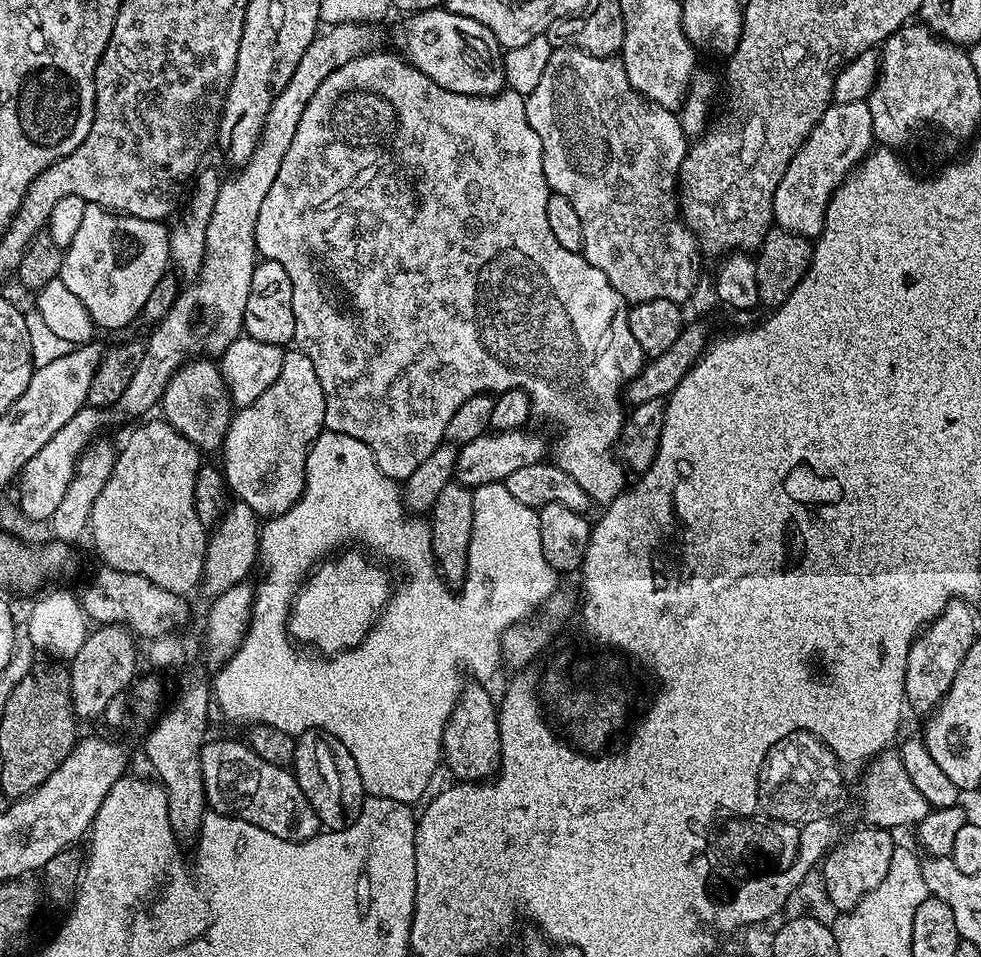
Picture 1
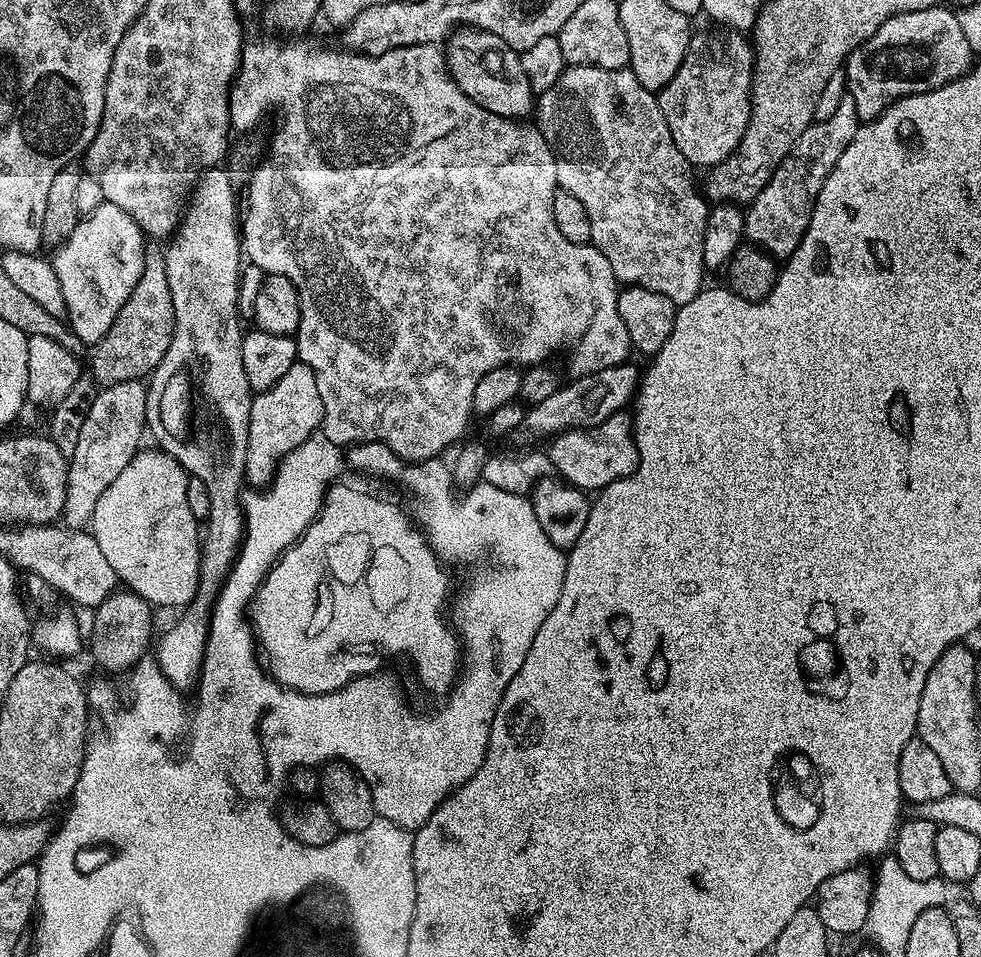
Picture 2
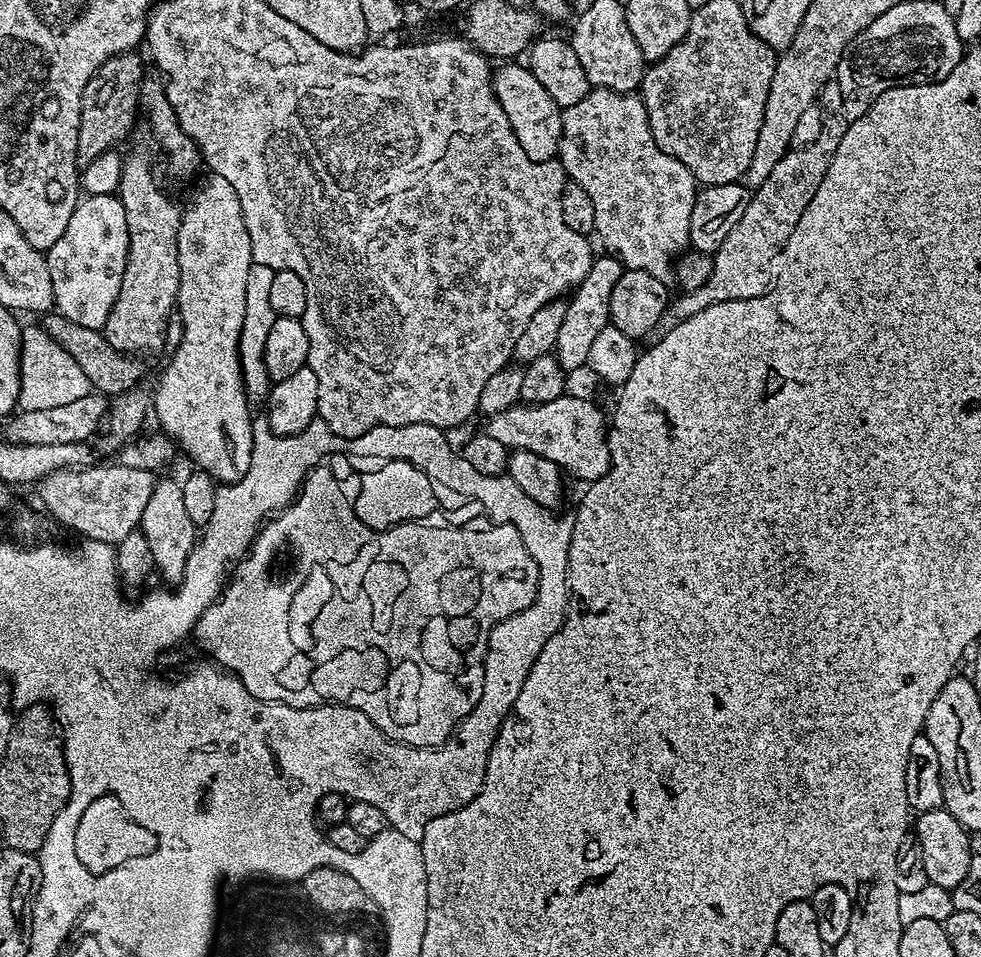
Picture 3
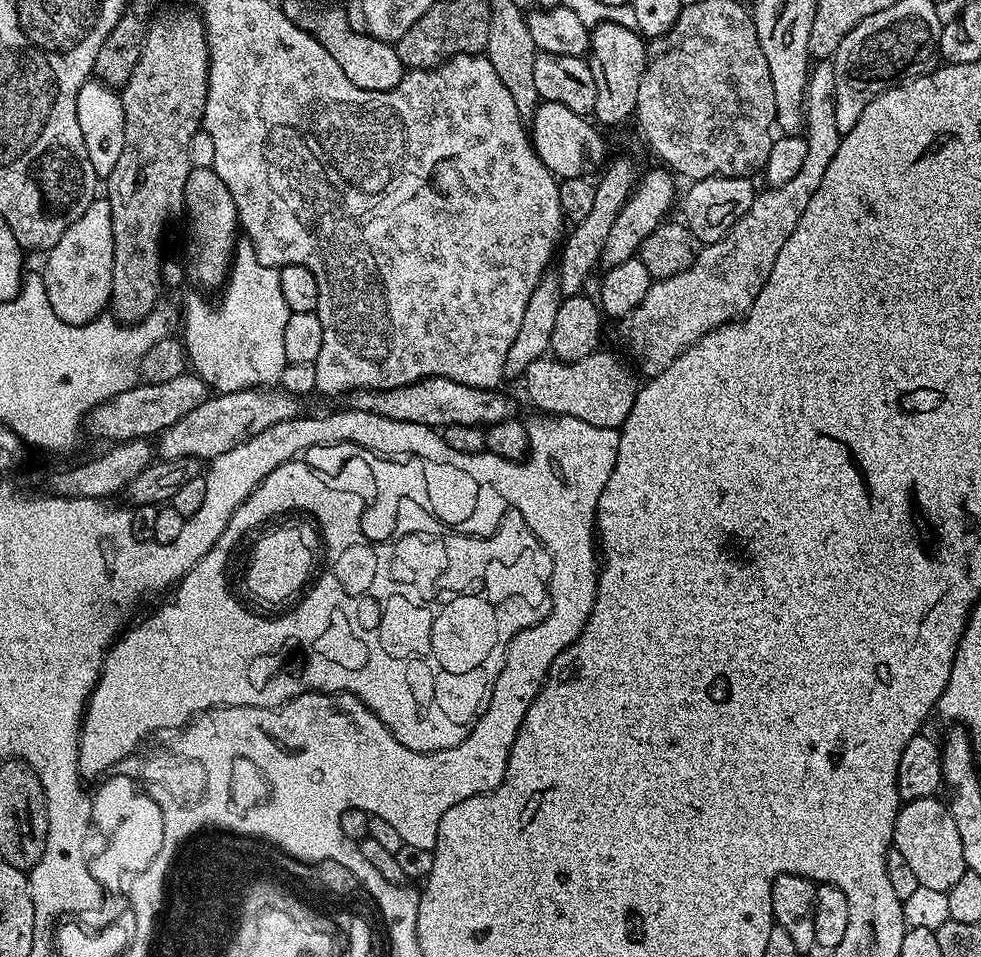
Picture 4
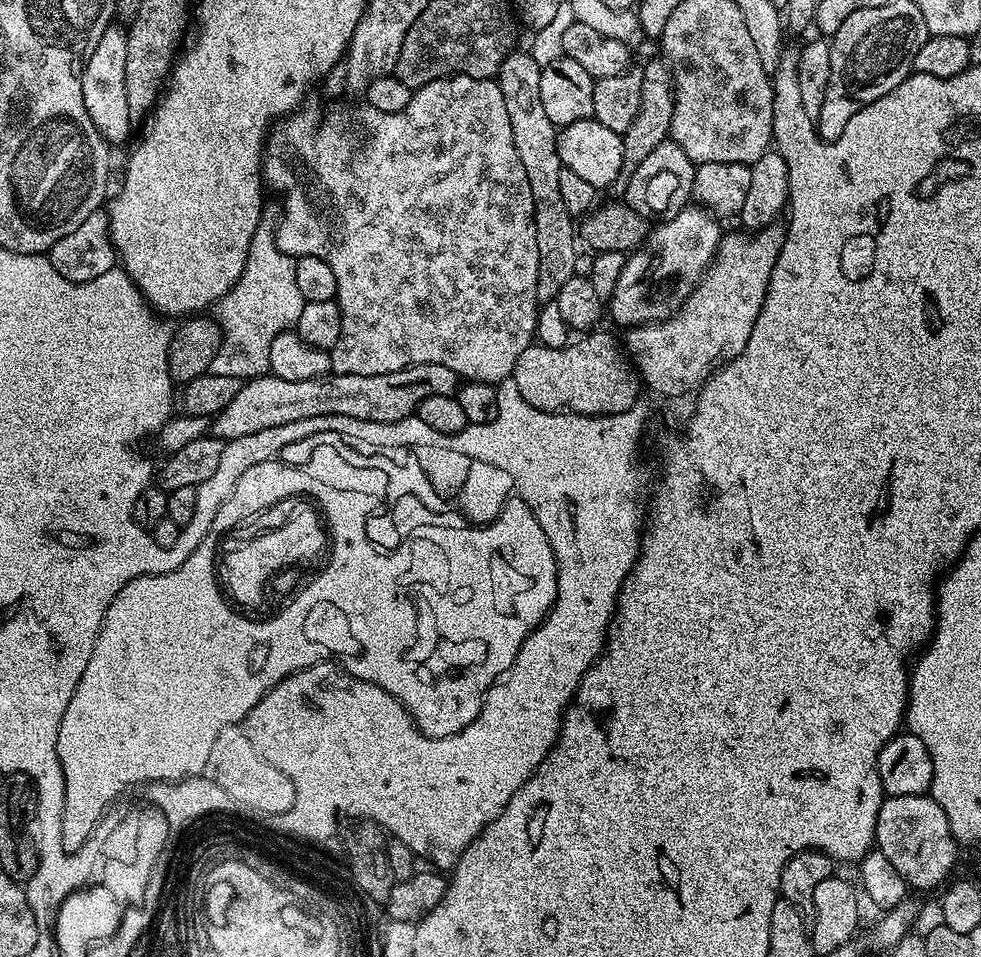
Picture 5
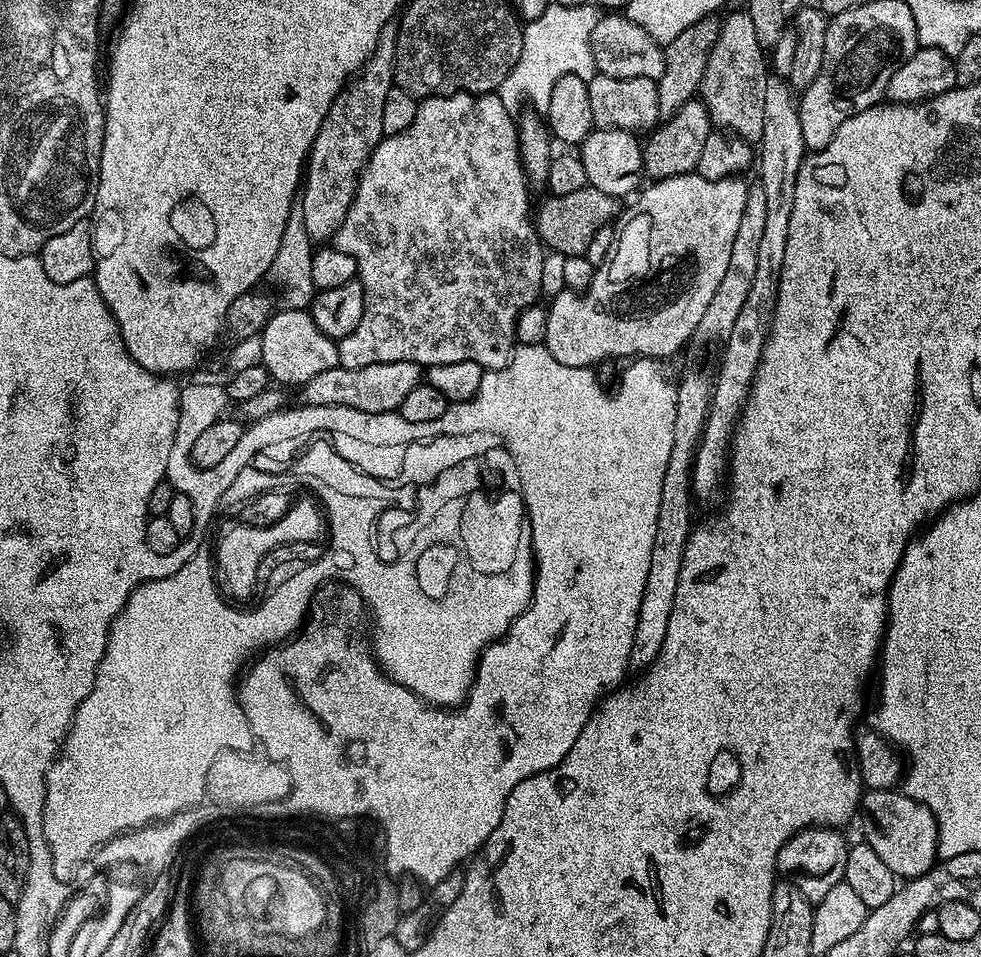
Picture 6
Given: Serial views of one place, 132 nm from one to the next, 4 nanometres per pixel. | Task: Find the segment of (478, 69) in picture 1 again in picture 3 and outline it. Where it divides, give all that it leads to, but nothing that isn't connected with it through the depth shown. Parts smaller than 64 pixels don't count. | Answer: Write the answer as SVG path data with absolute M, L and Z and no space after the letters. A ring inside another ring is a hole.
M504 62L492 74L492 89L496 92L502 110L506 110L506 118L510 118L510 126L522 146L526 150L526 158L534 162L546 162L557 159L562 138L562 109L556 105L554 98L546 94L542 82L534 78L534 74L520 62Z

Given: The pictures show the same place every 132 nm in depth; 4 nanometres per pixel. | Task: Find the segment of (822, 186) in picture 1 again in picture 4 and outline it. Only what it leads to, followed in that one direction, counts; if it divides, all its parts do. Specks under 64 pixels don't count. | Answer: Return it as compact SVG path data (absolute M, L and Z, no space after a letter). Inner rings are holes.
M816 60L804 84L802 120L806 125L808 149L798 174L777 188L765 187L750 210L746 210L744 217L717 244L703 245L684 272L653 282L646 298L619 321L620 340L628 351L627 359L641 377L662 374L662 370L666 370L670 362L691 344L697 344L716 328L741 319L752 307L770 278L770 270L774 270L778 250L782 250L786 238L794 234L798 218L802 218L806 206L810 206L810 198L814 198L814 190L818 190L822 178L826 178L826 166L830 166L834 154L838 154L842 133L838 130L835 109L836 82L832 60Z

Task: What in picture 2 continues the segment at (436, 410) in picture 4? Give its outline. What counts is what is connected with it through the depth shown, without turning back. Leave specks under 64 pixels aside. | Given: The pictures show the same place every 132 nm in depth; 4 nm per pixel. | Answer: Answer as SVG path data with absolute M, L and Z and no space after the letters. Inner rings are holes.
M627 411L615 412L593 428L571 428L569 432L559 432L551 437L546 451L559 479L573 484L589 494L610 486L630 474L640 461L636 436L632 433L632 418Z

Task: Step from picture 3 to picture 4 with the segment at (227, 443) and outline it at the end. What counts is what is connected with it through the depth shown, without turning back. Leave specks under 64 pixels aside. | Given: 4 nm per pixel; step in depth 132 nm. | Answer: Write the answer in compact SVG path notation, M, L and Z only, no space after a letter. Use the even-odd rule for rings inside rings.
M210 166L193 167L184 187L184 204L190 212L190 232L193 244L190 248L190 266L186 272L196 284L204 288L219 289L228 278L238 239L236 207L226 190L226 182Z

